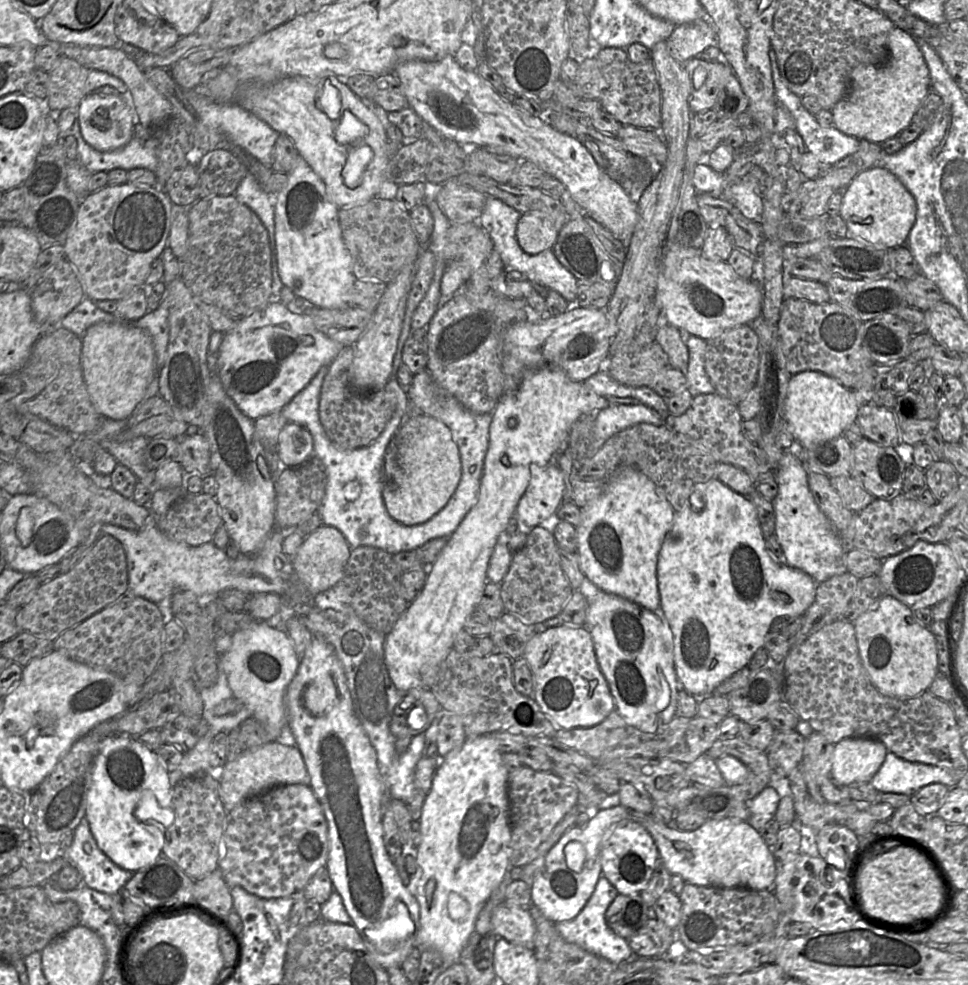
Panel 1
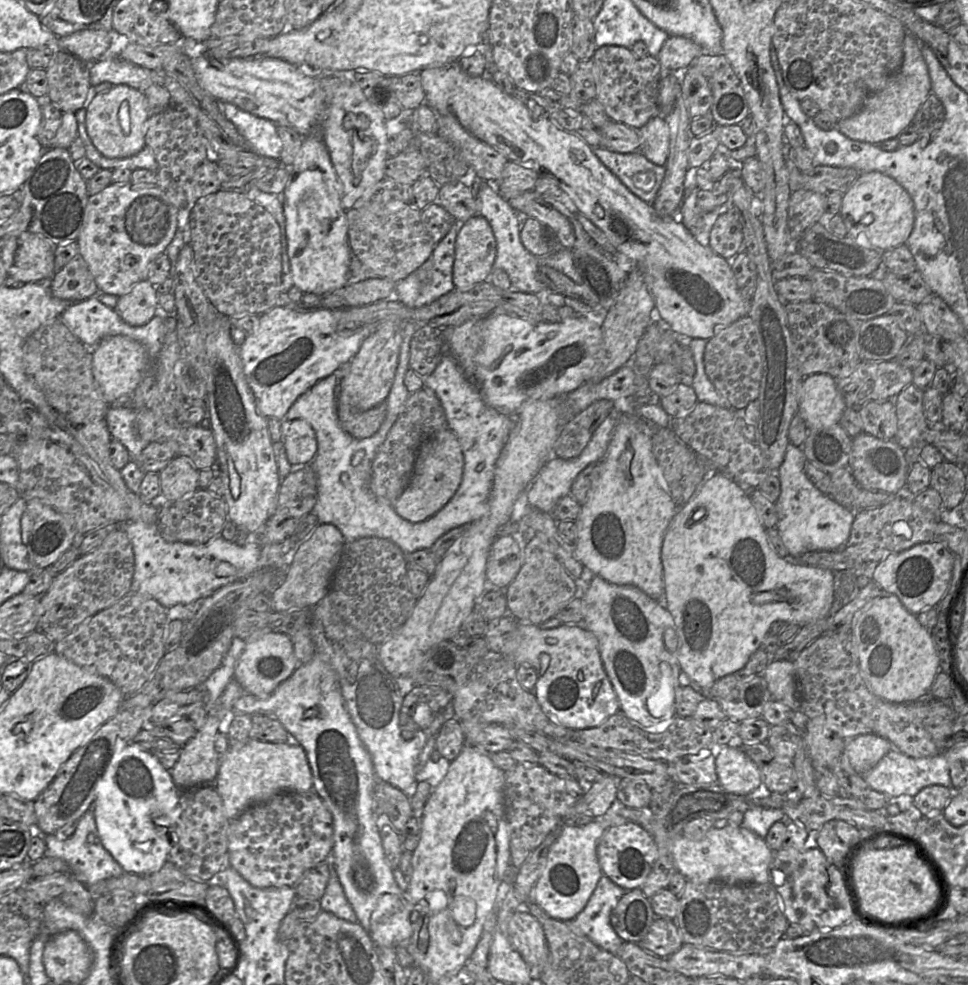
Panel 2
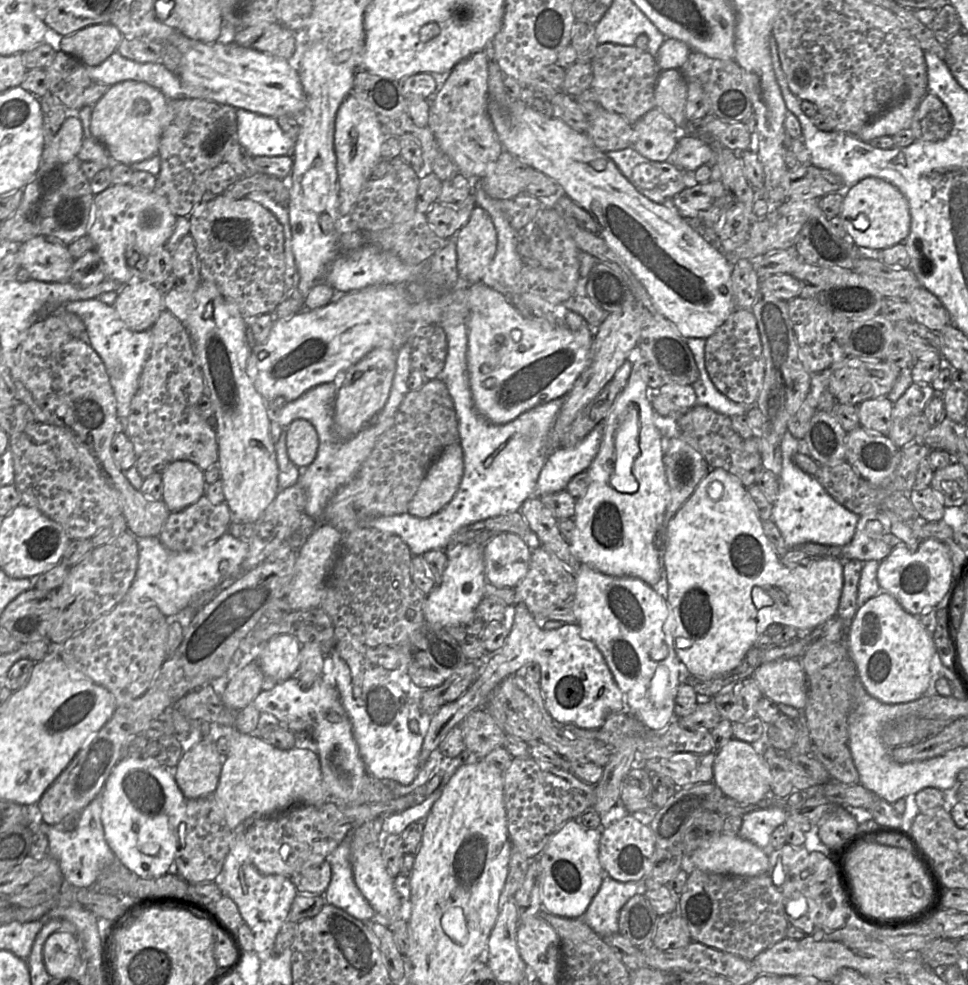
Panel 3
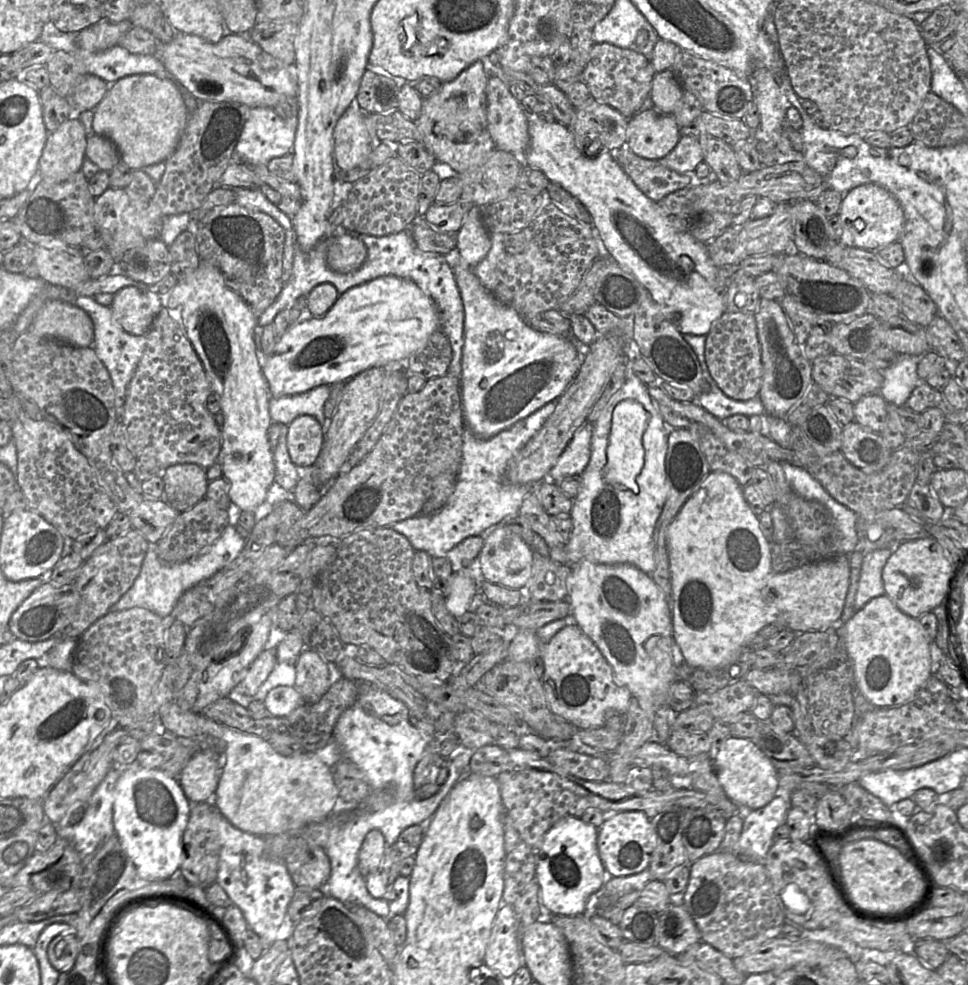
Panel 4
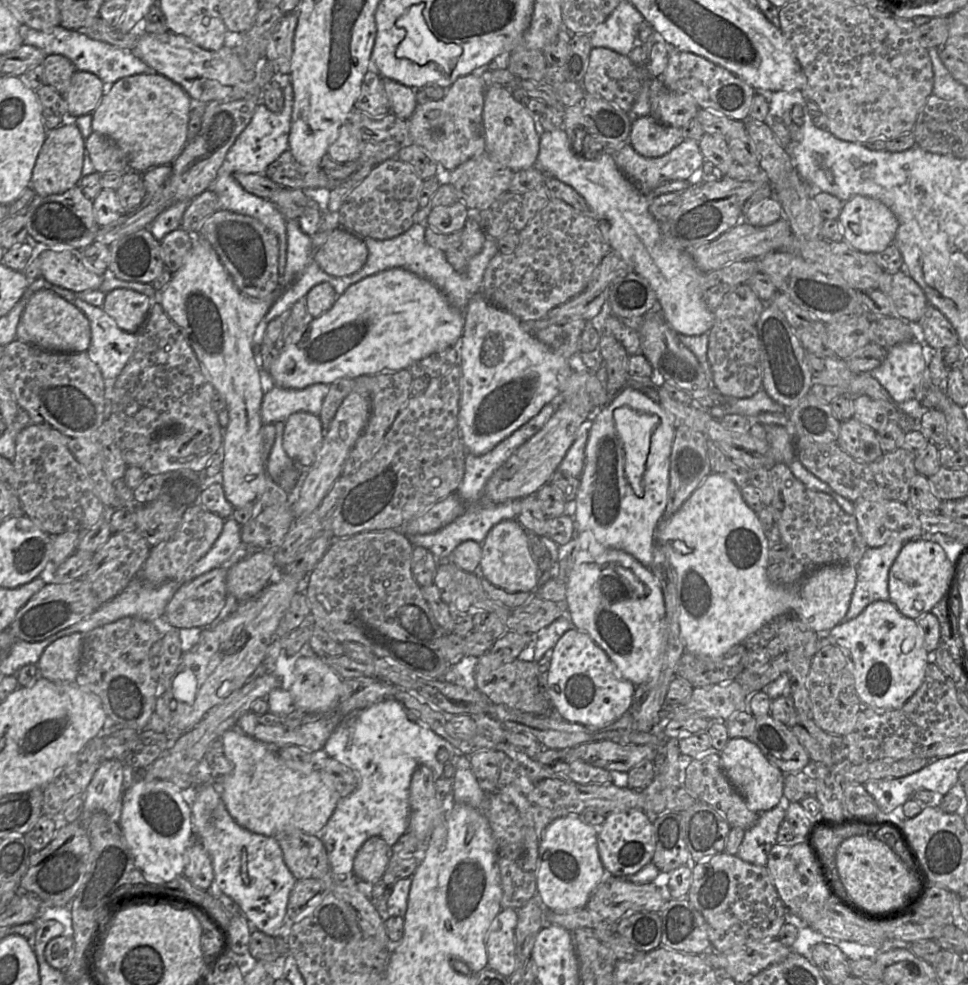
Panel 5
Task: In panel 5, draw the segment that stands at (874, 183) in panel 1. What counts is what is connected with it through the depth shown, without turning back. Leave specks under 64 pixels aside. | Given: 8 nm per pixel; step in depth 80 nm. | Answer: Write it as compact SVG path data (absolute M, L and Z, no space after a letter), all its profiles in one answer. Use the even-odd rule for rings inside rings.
M854 195L843 206L839 217L843 240L852 248L866 253L875 254L893 243L899 226L895 214L881 201L863 195Z

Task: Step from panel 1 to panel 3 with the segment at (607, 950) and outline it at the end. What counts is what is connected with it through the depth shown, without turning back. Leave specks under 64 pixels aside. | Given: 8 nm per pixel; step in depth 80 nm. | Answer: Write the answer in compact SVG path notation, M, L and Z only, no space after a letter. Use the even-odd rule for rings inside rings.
M606 876L581 918L602 938L618 933L621 908L635 894L644 895L645 891L644 879L620 882Z

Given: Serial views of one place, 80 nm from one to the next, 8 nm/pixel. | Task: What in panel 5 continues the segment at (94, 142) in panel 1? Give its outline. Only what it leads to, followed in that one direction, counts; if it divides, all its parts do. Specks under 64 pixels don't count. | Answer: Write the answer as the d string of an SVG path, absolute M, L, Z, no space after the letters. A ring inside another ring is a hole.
M138 74L115 82L92 113L92 130L111 139L126 155L132 171L144 173L160 166L172 165L187 143L191 98L175 82L160 74Z

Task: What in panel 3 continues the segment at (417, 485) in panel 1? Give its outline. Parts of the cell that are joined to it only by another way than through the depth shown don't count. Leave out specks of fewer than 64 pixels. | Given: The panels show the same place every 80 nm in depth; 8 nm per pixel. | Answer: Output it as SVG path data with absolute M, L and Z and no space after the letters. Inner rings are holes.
M459 442L446 446L429 466L407 513L429 518L443 509L458 491L464 462Z

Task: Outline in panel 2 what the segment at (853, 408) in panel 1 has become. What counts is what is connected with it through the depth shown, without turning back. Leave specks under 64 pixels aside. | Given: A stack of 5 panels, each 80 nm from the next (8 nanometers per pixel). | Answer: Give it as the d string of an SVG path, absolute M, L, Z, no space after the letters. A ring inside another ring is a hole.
M815 373L804 377L798 413L809 429L839 423L846 407L832 376Z

